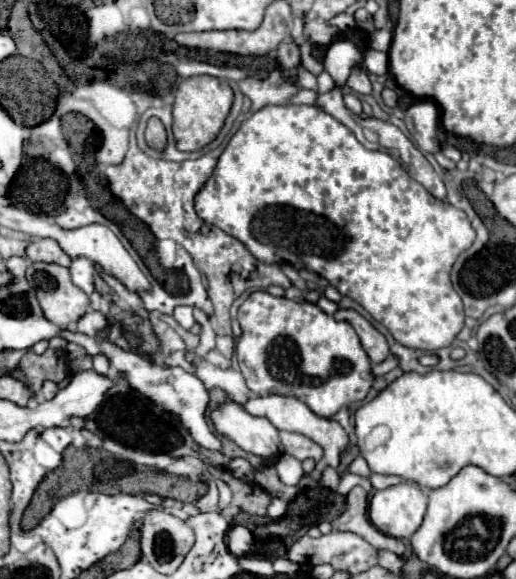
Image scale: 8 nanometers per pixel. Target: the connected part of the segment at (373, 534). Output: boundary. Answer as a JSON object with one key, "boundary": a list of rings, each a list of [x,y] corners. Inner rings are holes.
{"boundary":[[[353,487],[347,495],[347,509],[331,521],[335,531],[351,531],[365,541],[369,541],[373,547],[381,551],[391,551],[395,555],[405,553],[405,543],[401,539],[383,535],[379,529],[375,529],[367,517],[367,491],[363,487]]]}

